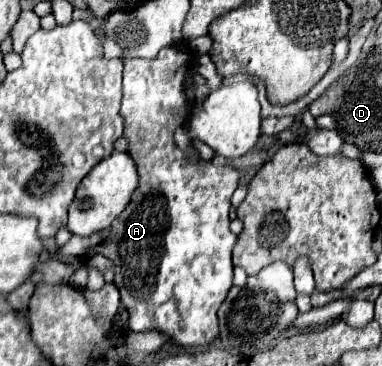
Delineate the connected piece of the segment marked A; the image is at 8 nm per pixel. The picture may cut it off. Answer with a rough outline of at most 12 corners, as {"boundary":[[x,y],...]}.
{"boundary":[[124,59],[140,185],[104,255],[132,331],[208,347],[232,287],[240,173],[174,131],[194,59]]}

